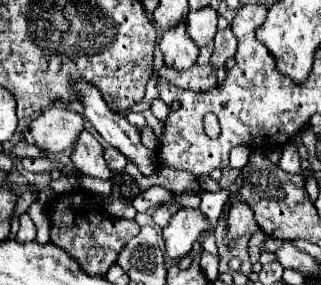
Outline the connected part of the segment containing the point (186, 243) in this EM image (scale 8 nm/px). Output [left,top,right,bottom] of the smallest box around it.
[162,208,210,262]

